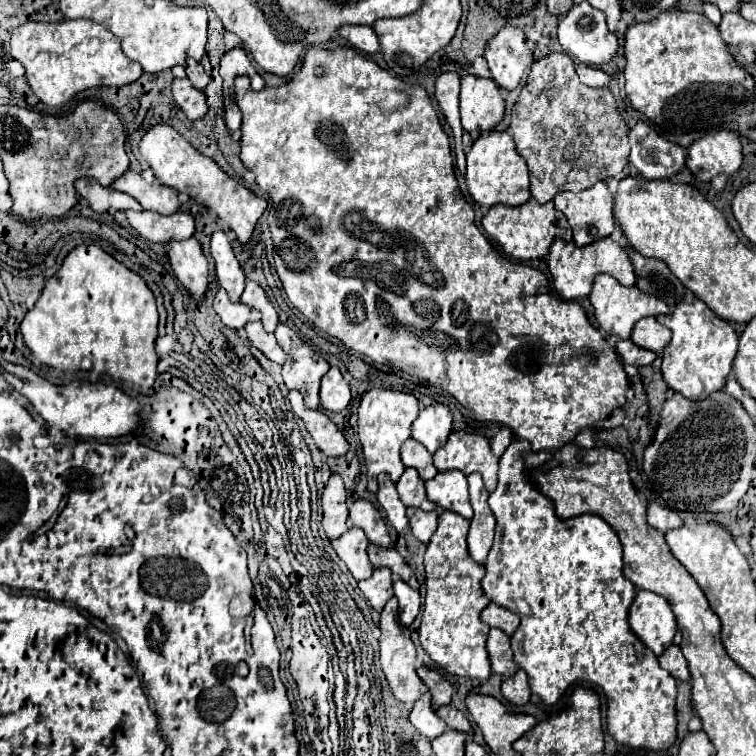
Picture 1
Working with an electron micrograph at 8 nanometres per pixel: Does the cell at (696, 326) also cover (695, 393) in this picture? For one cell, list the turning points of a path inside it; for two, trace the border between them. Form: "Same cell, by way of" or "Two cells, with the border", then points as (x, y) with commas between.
Same cell, by way of (694, 379)

